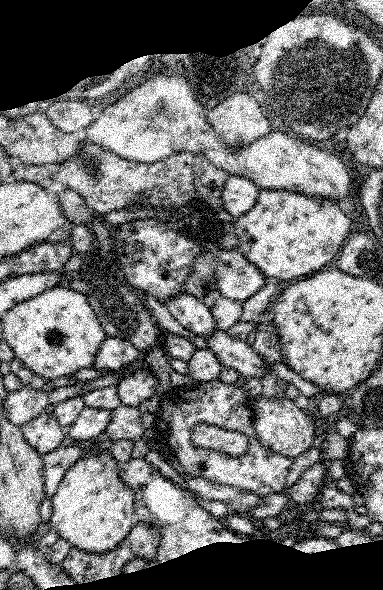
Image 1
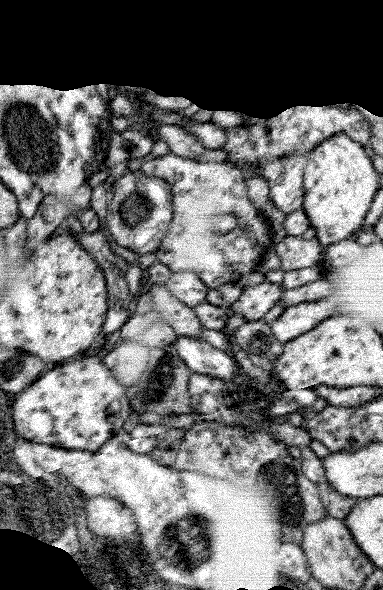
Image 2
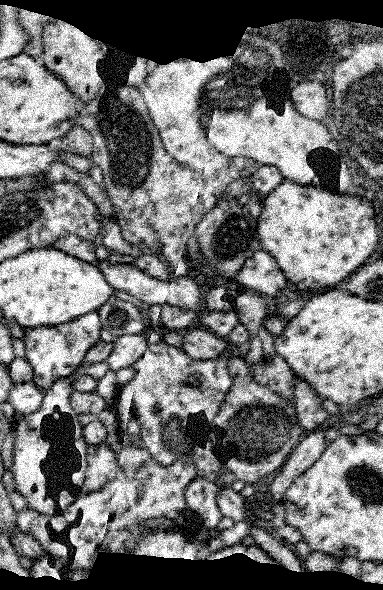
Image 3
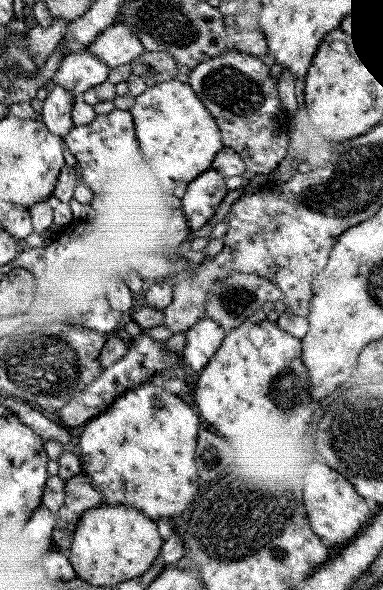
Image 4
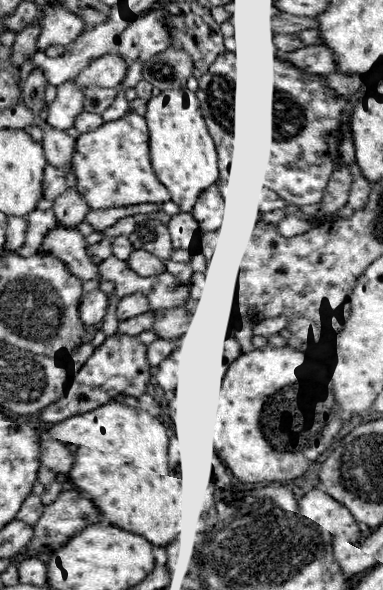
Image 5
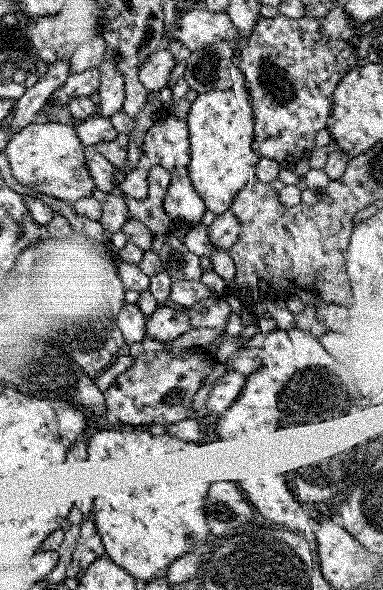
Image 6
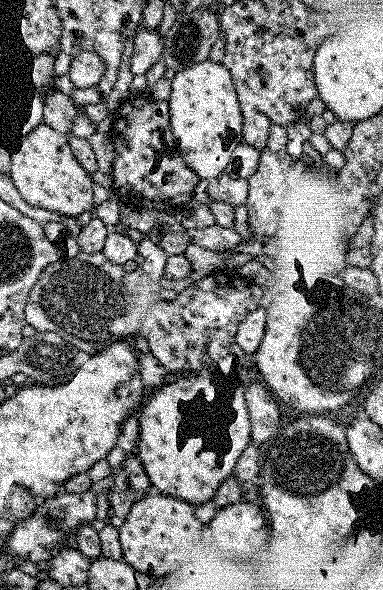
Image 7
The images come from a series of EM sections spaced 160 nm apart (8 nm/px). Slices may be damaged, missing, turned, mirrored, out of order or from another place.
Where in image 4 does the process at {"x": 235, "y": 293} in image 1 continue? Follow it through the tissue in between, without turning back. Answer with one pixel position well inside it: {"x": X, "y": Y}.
{"x": 201, "y": 342}

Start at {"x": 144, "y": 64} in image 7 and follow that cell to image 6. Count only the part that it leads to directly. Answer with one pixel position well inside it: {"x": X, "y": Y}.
{"x": 154, "y": 74}

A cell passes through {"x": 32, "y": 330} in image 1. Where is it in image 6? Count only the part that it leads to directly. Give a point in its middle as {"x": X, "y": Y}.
{"x": 221, "y": 159}

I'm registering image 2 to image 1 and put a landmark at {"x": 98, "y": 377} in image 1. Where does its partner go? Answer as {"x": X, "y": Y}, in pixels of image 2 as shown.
{"x": 311, "y": 296}

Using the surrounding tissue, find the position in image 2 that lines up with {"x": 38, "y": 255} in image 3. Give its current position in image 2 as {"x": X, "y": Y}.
{"x": 368, "y": 392}

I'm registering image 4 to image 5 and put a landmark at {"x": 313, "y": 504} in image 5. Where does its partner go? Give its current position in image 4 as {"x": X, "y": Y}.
{"x": 322, "y": 479}

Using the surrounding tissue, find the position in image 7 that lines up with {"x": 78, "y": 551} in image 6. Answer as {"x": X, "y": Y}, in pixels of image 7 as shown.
{"x": 118, "y": 484}

